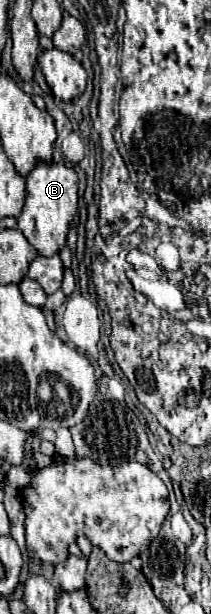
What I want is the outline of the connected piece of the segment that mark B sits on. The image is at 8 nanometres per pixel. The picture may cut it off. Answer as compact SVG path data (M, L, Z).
M39 159L37 165L27 175L25 207L17 221L21 233L25 233L27 241L39 251L39 255L51 257L59 253L59 249L65 245L69 223L77 213L77 191L79 191L79 177L65 163L47 163Z

